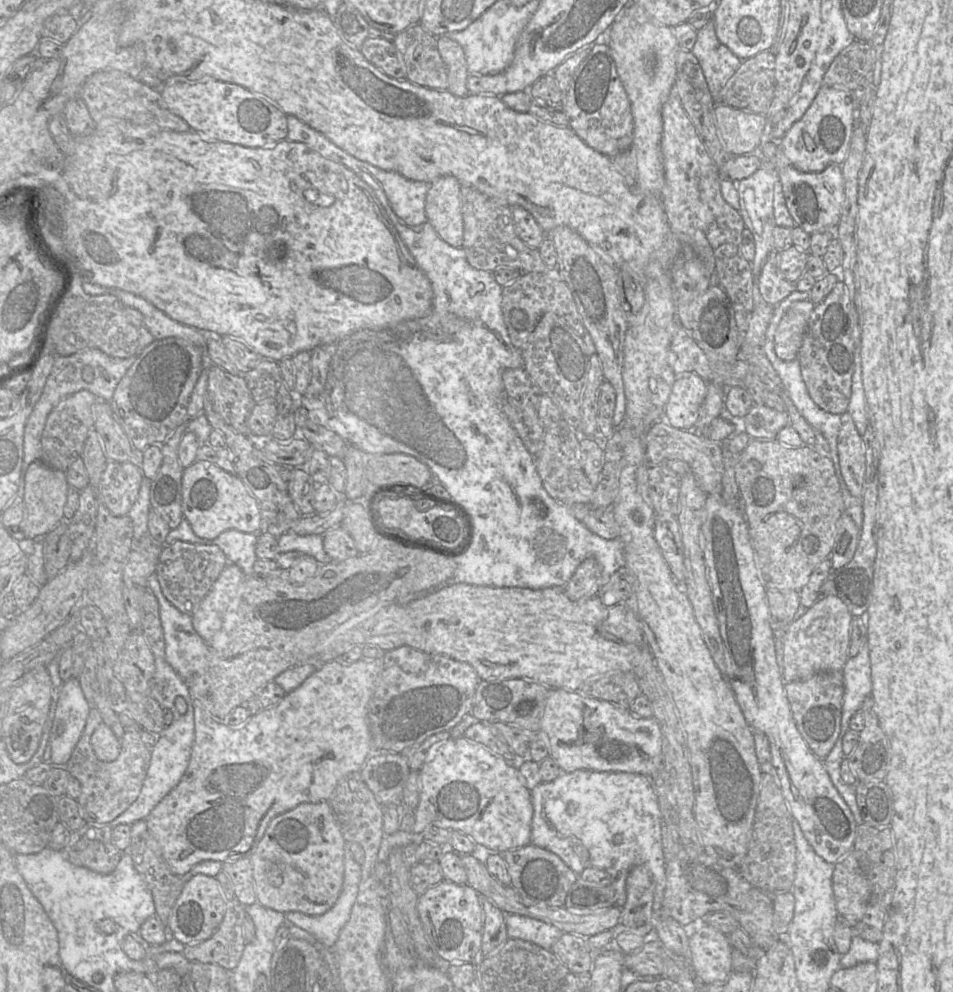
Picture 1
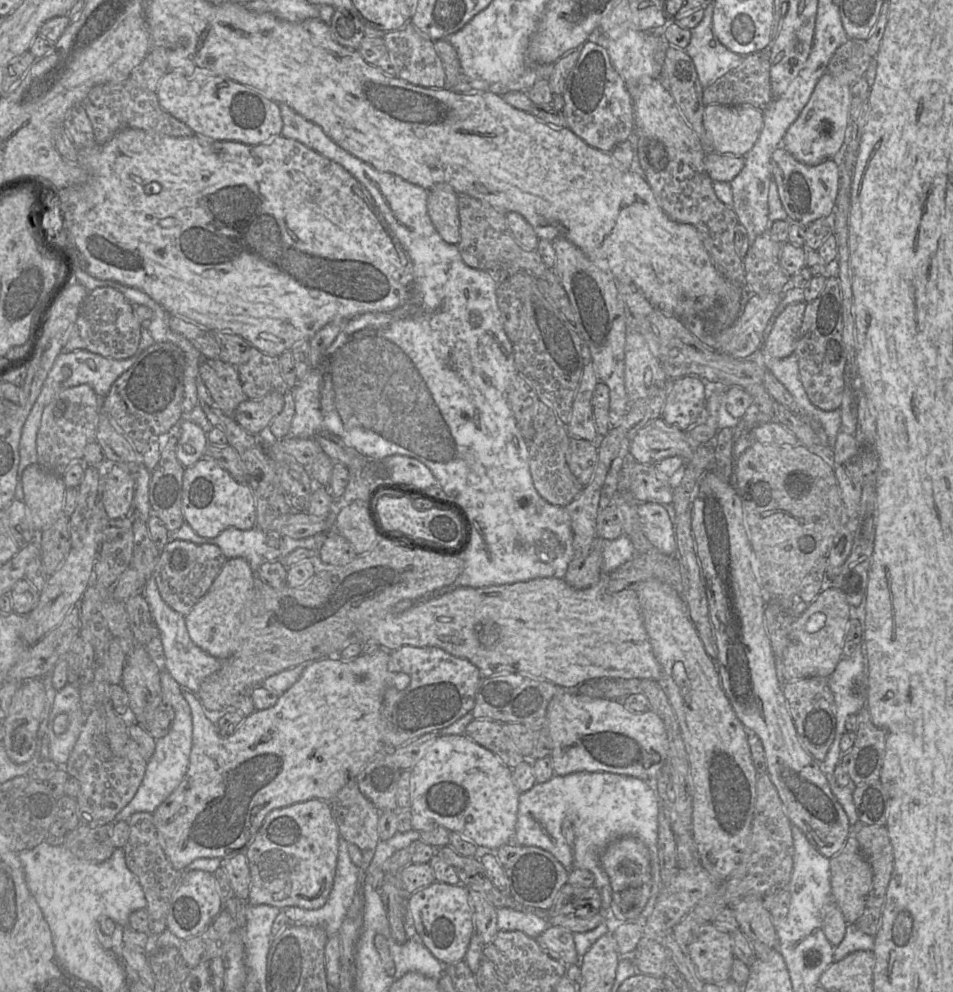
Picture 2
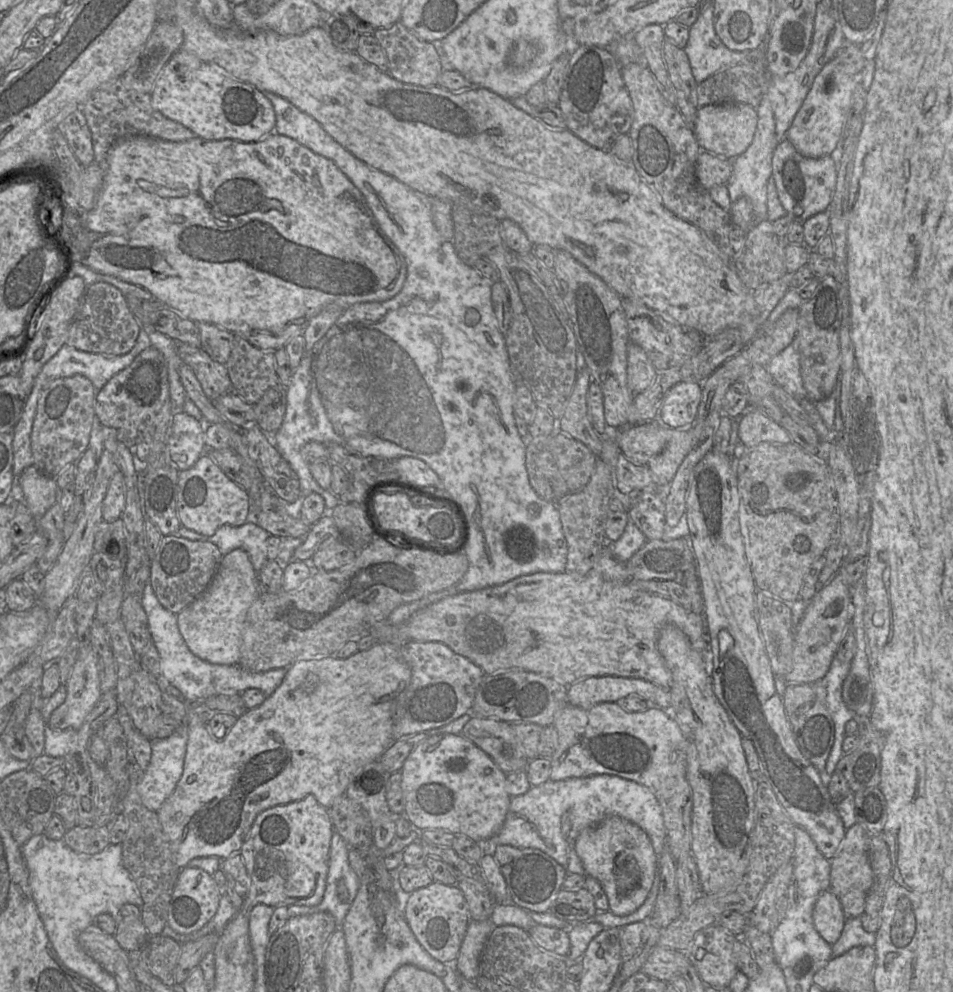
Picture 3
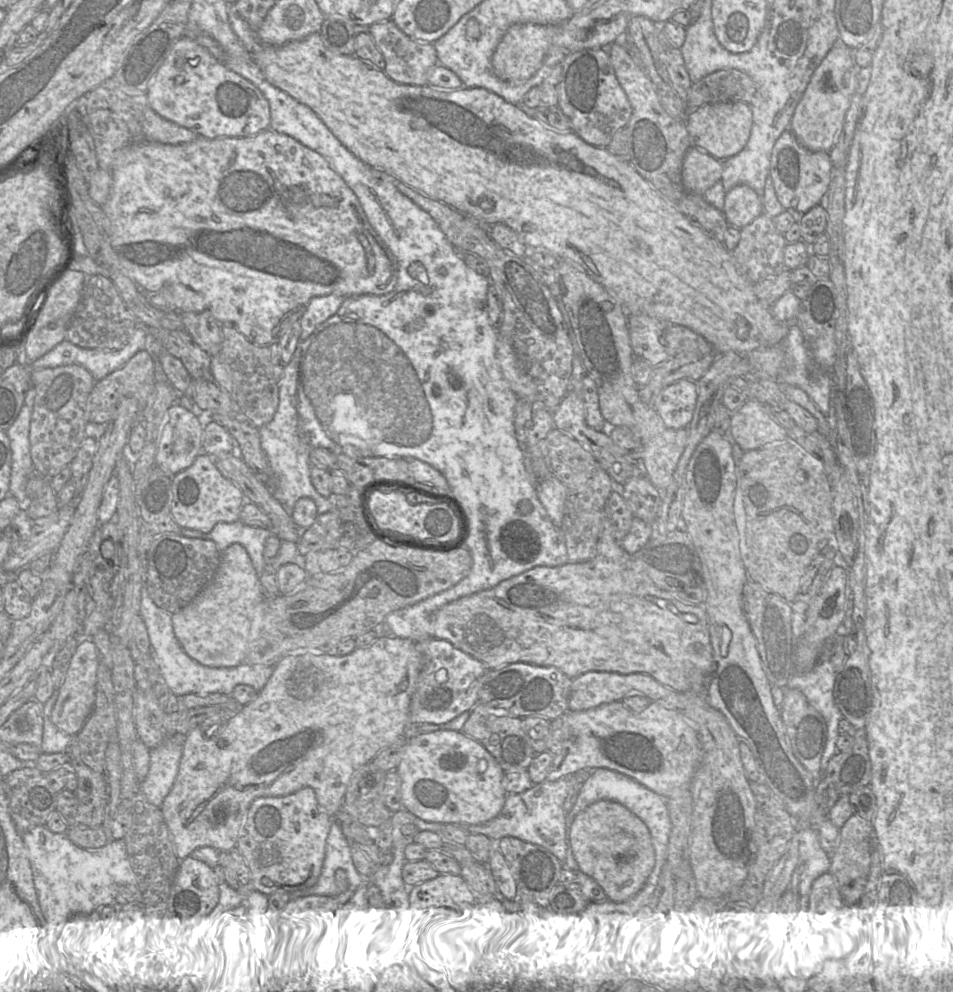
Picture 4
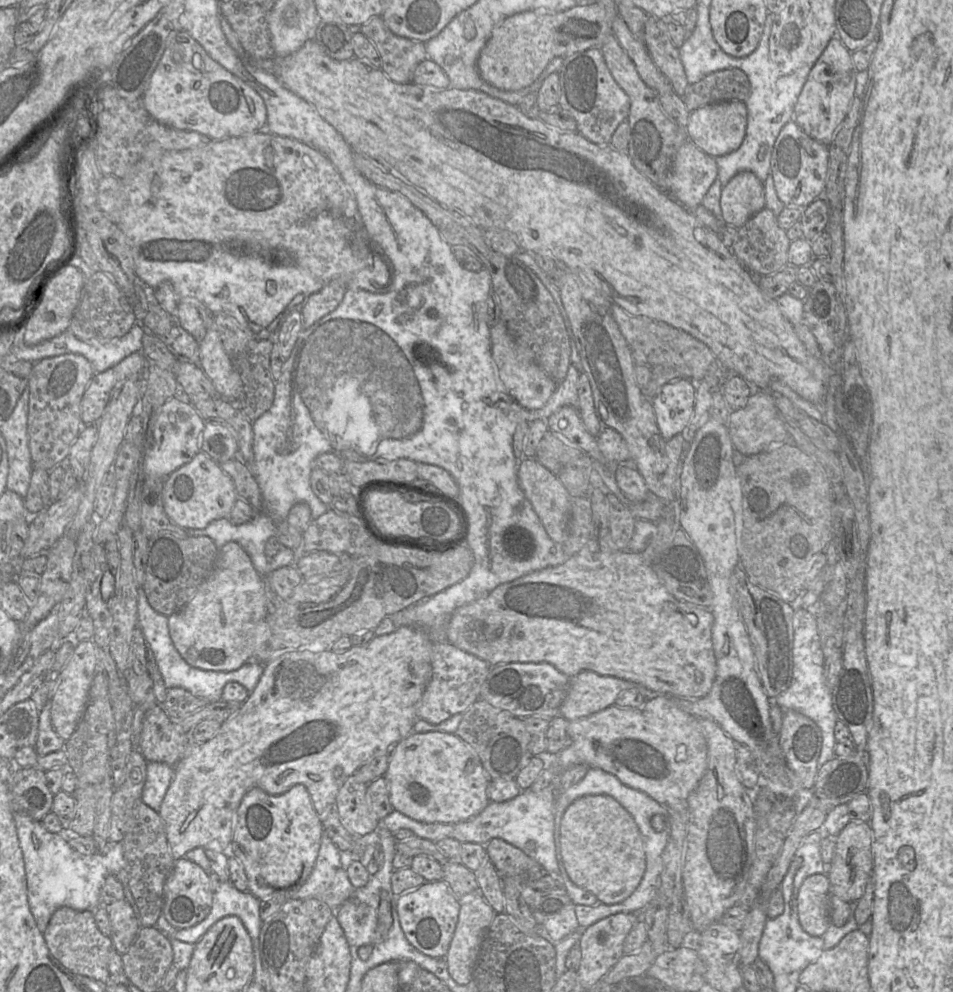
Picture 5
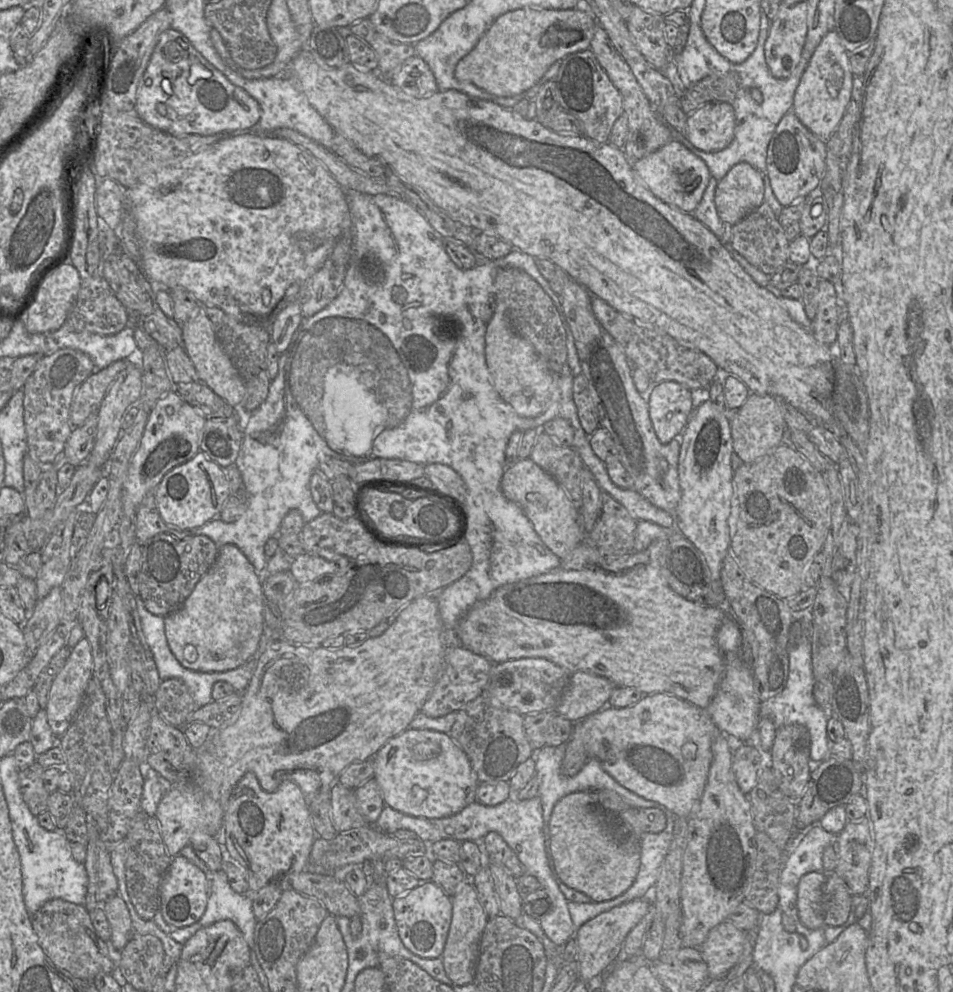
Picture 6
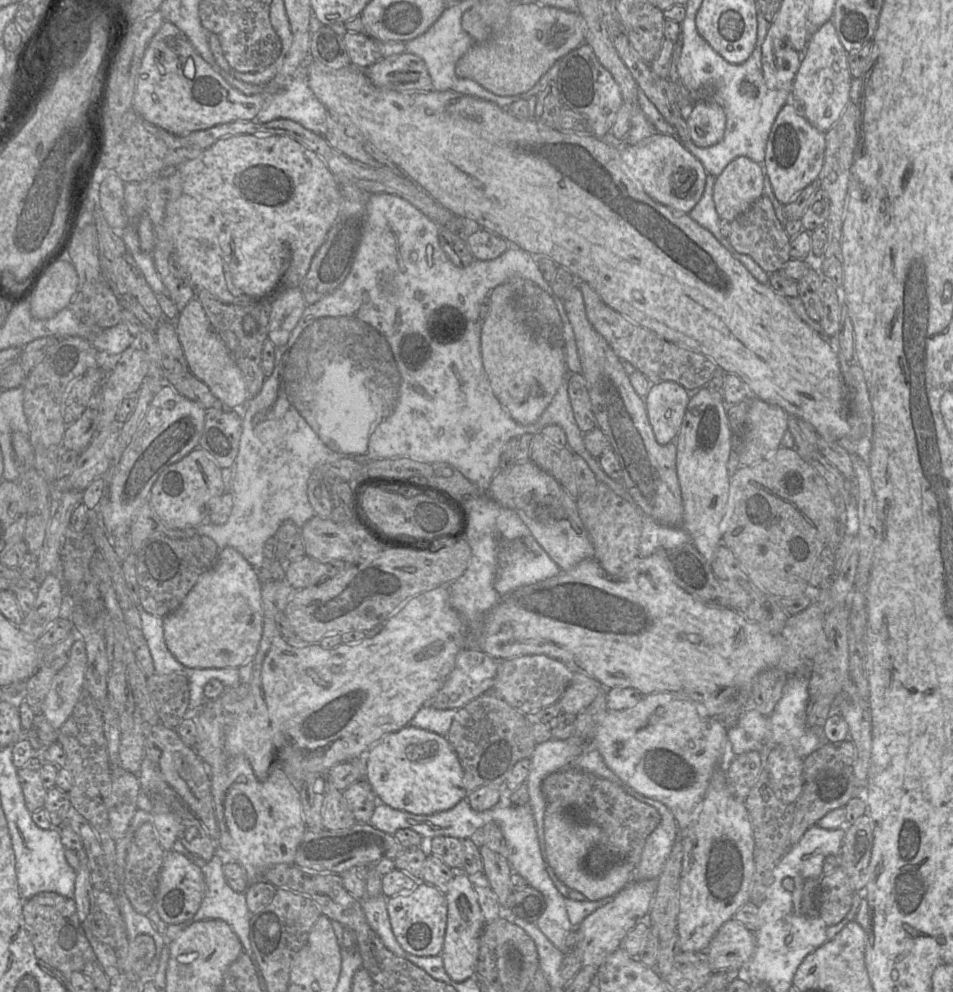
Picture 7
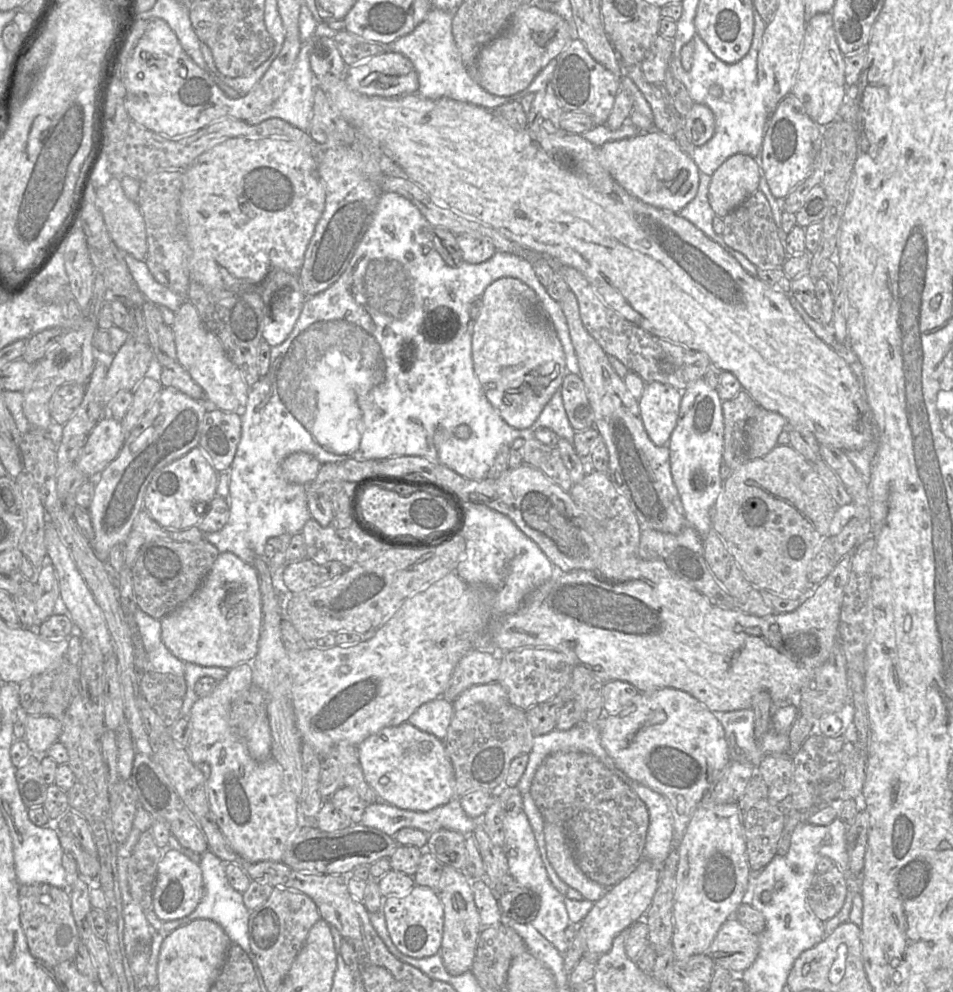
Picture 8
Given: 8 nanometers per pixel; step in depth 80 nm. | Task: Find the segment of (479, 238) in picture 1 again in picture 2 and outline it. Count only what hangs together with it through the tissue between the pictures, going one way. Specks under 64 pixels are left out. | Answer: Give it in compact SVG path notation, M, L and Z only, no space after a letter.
M457 193L460 221L460 241L457 244L463 262L471 268L484 270L486 264L504 264L508 268L521 268L534 277L543 276L549 269L536 250L524 250L513 237L506 214L497 211L485 201L464 193Z

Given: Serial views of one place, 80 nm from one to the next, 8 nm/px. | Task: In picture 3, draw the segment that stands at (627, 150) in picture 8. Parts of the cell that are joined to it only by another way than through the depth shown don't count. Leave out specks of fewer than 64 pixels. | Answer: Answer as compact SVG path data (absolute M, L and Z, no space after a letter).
M701 150L695 165L698 183L706 190L713 186L725 185L732 173L732 160L718 157Z

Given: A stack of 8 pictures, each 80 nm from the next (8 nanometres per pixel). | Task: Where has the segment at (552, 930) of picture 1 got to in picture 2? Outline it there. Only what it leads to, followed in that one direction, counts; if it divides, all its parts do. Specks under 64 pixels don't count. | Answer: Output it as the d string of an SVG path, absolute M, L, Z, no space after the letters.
M497 908L497 915L499 930L521 931L534 939L552 926L548 920L528 911Z

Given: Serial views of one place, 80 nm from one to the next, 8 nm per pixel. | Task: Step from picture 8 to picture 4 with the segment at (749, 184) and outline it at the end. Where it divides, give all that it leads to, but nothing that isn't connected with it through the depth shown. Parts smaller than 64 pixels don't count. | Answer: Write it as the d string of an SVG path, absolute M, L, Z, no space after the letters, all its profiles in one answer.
M747 185L726 192L723 214L730 226L742 229L763 213L762 197Z

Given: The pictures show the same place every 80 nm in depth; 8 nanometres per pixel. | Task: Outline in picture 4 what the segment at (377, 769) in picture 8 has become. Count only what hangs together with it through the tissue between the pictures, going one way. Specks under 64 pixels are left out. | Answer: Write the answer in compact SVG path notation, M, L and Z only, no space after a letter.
M461 731L415 733L405 740L403 756L396 769L401 779L402 809L423 821L458 826L488 823L500 811L504 801L503 772L477 741Z

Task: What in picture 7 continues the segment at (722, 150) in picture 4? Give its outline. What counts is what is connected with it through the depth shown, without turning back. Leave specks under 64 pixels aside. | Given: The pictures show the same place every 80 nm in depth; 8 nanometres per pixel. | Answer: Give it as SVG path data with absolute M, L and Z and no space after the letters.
M712 101L696 102L688 110L686 119L690 138L696 146L706 148L722 140L726 115L720 104Z

